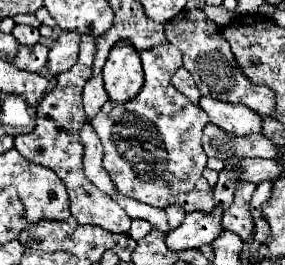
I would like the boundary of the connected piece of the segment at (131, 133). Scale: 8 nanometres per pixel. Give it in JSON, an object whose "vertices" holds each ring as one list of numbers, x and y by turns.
{"vertices":[[167,43,143,51,141,61,145,71,141,93,125,105,105,103,91,121,105,147,103,167,121,195,161,209,181,205,187,213,211,213,215,201,203,177,207,155,201,147,201,131,209,117,171,85,171,75,181,67,181,51]]}

